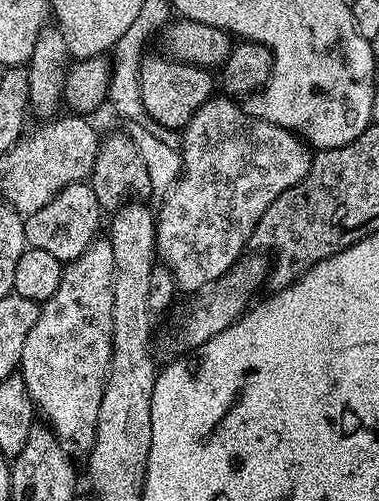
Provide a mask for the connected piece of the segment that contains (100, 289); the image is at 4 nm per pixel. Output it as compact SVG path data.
M96 239L90 246L84 251L84 255L80 255L80 259L69 262L62 270L62 278L60 279L60 287L56 287L56 295L52 295L52 299L41 302L38 318L36 319L36 327L32 327L32 331L28 331L28 339L24 339L24 351L22 352L22 364L20 366L20 376L24 379L24 383L28 387L28 395L33 399L36 406L37 412L42 413L46 418L44 418L45 424L49 428L54 430L56 436L58 436L59 441L62 442L63 446L71 447L70 445L75 445L76 448L82 449L82 451L89 450L90 446L94 443L94 436L96 435L96 427L98 426L98 416L100 415L100 399L104 399L104 387L106 386L106 377L110 374L110 360L112 359L112 299L114 298L114 264L112 263L112 243L109 239Z

